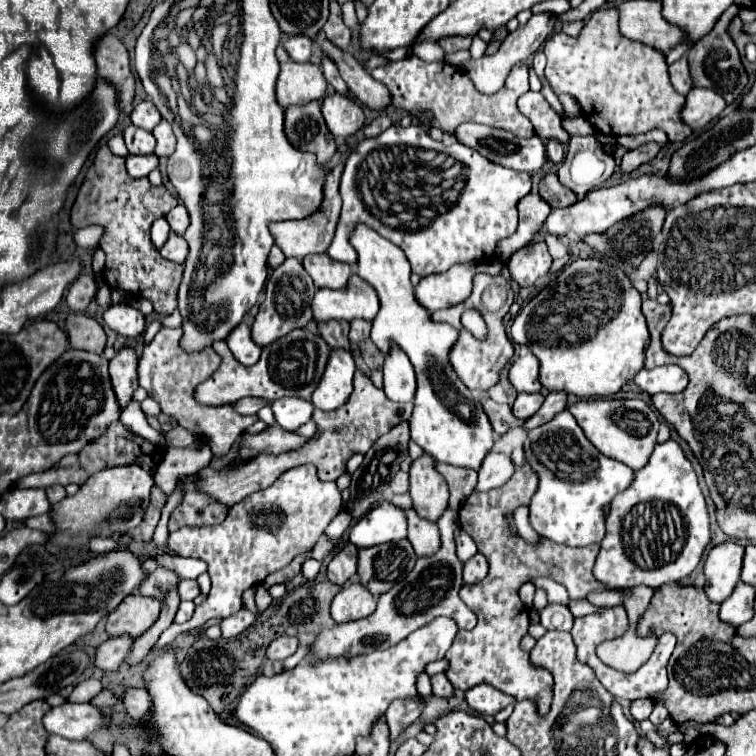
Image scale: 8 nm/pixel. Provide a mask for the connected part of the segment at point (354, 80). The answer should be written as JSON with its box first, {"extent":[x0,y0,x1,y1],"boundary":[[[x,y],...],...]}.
{"extent":[319,40,391,110],"boundary":[[[329,40],[319,42],[319,50],[337,64],[341,78],[347,82],[347,86],[355,98],[365,102],[369,108],[377,108],[377,110],[391,104],[389,90],[381,82],[375,82],[371,78],[371,74],[367,74],[367,70],[353,58],[353,54],[343,52]]]}

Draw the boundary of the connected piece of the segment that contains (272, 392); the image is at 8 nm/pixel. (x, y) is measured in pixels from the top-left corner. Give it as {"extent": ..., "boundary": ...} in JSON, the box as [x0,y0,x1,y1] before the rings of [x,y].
{"extent":[195,326,331,406],"boundary":[[[311,326],[297,328],[287,336],[281,336],[279,340],[265,346],[259,362],[253,366],[239,364],[229,352],[225,340],[215,340],[213,348],[223,358],[223,364],[209,380],[199,384],[195,390],[195,398],[209,406],[223,406],[227,402],[235,404],[239,398],[245,396],[259,396],[267,400],[277,400],[283,396],[299,396],[303,400],[311,400],[311,394],[325,372],[325,366],[329,362],[329,352],[331,352],[323,336],[315,332]]]}

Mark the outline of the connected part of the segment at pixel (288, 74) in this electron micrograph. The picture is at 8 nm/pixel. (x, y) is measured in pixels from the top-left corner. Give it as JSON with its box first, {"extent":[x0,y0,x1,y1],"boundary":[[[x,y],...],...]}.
{"extent":[277,46,327,108],"boundary":[[[283,46],[277,48],[277,60],[281,62],[281,72],[279,72],[279,78],[277,78],[277,102],[279,106],[287,108],[287,106],[293,106],[293,104],[307,104],[311,100],[319,100],[323,94],[325,94],[325,88],[327,88],[327,80],[323,78],[323,70],[313,64],[313,62],[295,62],[287,56],[287,52],[283,50]]]}

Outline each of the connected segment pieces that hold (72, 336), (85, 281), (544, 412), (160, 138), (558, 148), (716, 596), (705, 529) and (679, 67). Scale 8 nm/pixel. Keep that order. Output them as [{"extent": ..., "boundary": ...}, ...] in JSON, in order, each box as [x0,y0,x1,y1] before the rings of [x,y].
[{"extent":[67,314,105,354],"boundary":[[[69,314],[67,318],[67,334],[69,342],[77,350],[87,350],[95,354],[103,354],[105,350],[105,332],[103,326],[85,314]]]},{"extent":[67,274,97,312],"boundary":[[[81,274],[67,292],[67,304],[73,312],[85,312],[97,294],[97,282],[93,276]]]},{"extent":[523,392,567,432],"boundary":[[[551,392],[551,394],[547,394],[547,398],[545,398],[543,406],[537,410],[537,414],[525,420],[523,430],[529,432],[529,430],[533,430],[533,428],[537,428],[537,426],[541,426],[545,422],[549,422],[555,414],[559,414],[559,412],[565,410],[565,404],[567,404],[567,394],[563,394],[563,392]]]},{"extent":[153,120,175,156],"boundary":[[[161,120],[155,126],[153,136],[157,138],[157,148],[155,148],[157,156],[171,156],[175,152],[175,134],[173,134],[171,124],[167,120]]]},{"extent":[547,140,565,164],"boundary":[[[551,140],[551,142],[547,144],[547,156],[549,156],[549,160],[551,160],[553,164],[559,164],[559,162],[563,160],[563,154],[565,154],[565,148],[563,148],[557,140]]]},{"extent":[705,540,745,604],"boundary":[[[727,540],[709,552],[705,560],[705,594],[711,602],[721,604],[733,594],[741,578],[743,554],[745,548],[733,540]]]},{"extent":[593,440,709,590],"boundary":[[[667,440],[655,446],[649,464],[643,470],[635,472],[635,482],[611,502],[607,516],[607,534],[601,542],[601,550],[593,566],[593,576],[609,590],[633,588],[641,584],[649,588],[659,588],[663,584],[671,584],[689,576],[701,562],[701,556],[709,542],[709,512],[705,496],[697,484],[695,470],[685,458],[681,446],[675,440]]]},{"extent":[669,56,693,94],"boundary":[[[683,56],[681,60],[677,60],[675,64],[669,66],[669,78],[671,78],[671,84],[675,90],[687,94],[693,84],[691,84],[691,76],[689,76],[689,66],[687,66],[687,58]]]}]

